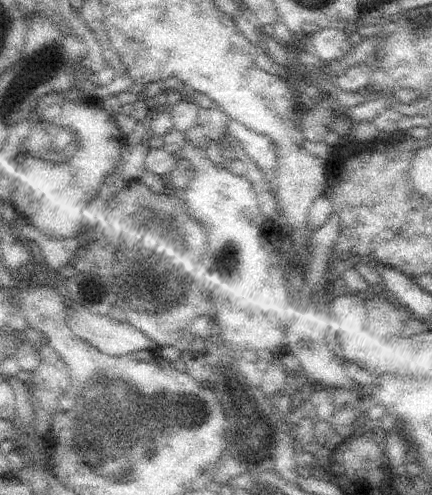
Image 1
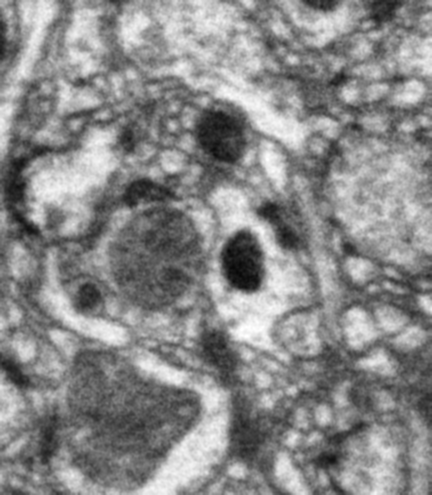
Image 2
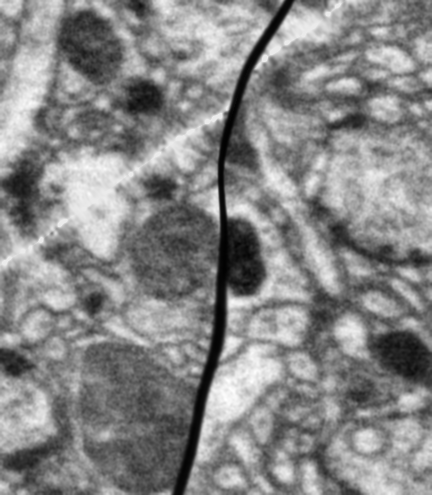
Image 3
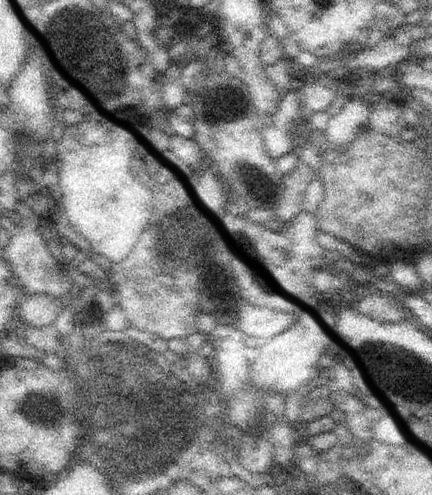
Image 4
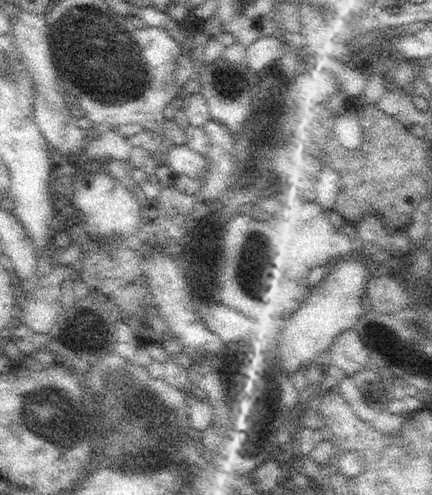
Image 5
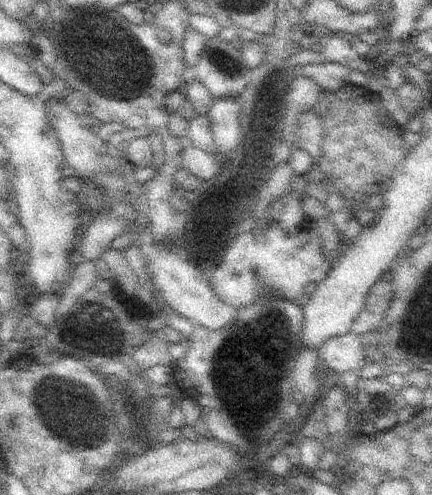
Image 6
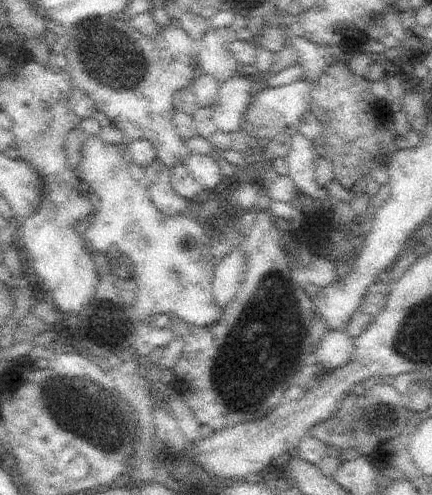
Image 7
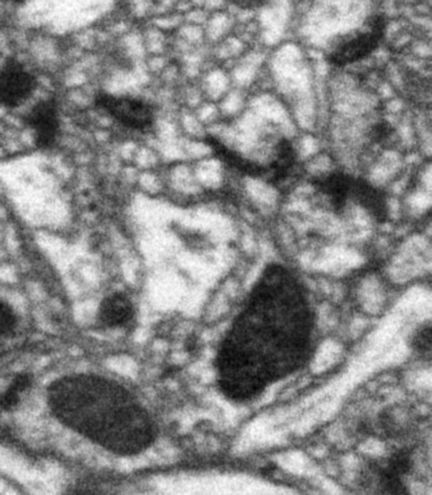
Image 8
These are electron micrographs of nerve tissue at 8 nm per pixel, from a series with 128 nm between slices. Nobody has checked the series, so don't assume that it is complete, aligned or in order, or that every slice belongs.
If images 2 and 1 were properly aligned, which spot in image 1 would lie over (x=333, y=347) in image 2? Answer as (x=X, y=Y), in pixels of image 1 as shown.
(x=338, y=348)

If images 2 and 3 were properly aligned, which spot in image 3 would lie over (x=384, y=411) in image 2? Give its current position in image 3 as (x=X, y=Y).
(x=381, y=407)

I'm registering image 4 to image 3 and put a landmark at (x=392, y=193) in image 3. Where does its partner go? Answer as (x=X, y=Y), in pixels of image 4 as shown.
(x=390, y=205)

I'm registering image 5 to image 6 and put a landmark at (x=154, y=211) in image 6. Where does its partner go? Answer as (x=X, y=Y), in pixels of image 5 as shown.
(x=153, y=215)

